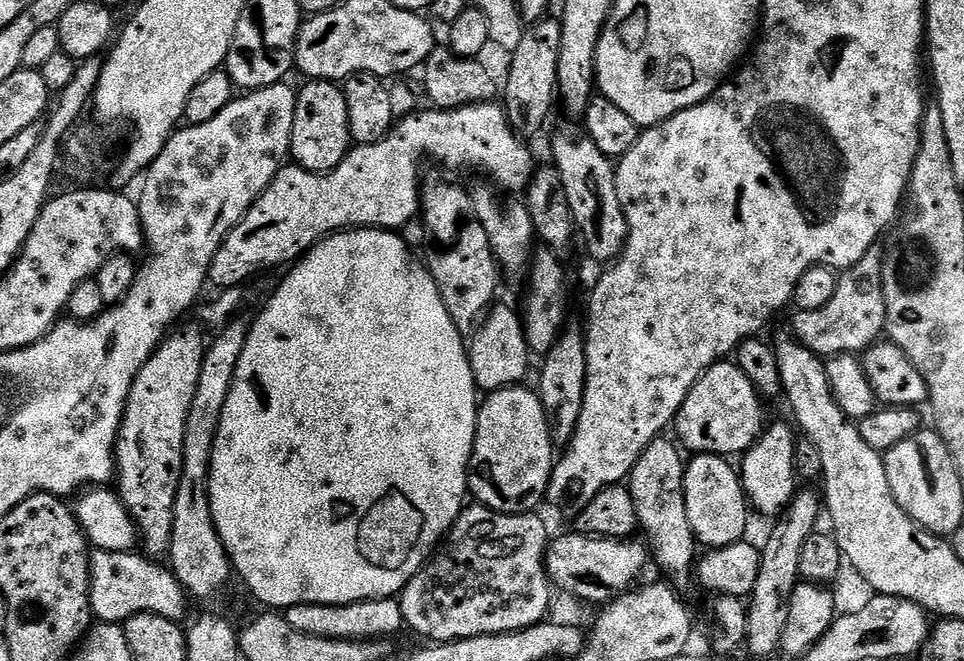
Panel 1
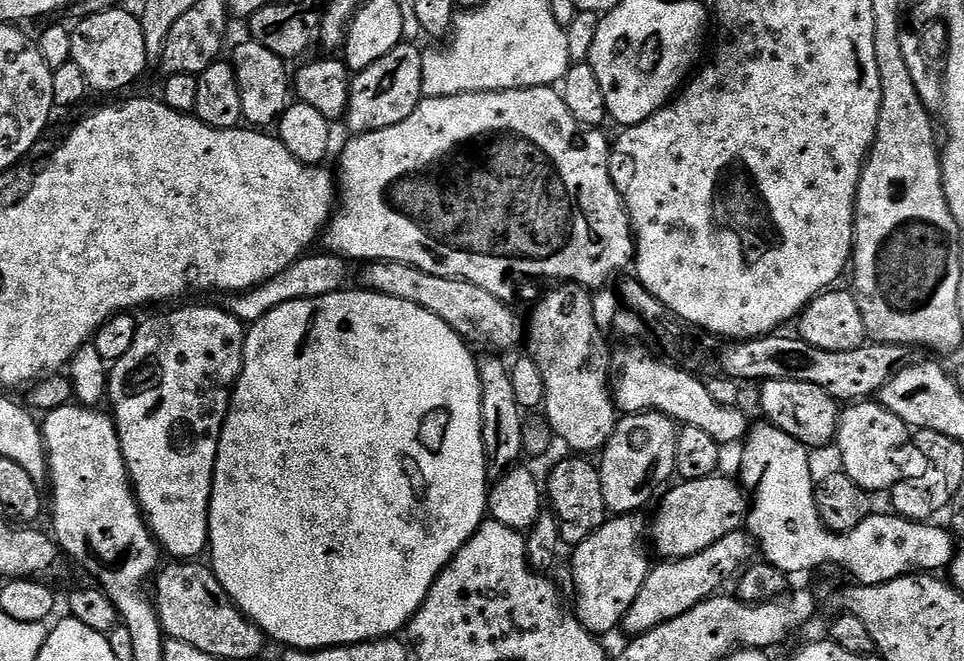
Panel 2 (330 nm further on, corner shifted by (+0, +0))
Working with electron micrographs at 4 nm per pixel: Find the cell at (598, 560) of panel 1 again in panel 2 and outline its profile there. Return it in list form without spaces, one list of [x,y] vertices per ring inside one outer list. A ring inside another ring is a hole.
[[[723,474],[707,476],[701,480],[685,480],[677,483],[677,488],[669,487],[663,493],[664,501],[656,517],[650,520],[650,540],[656,543],[656,552],[660,558],[690,558],[706,550],[706,546],[714,546],[714,542],[745,527],[750,500],[747,495],[744,497],[745,489],[735,479],[732,480],[727,480]]]

